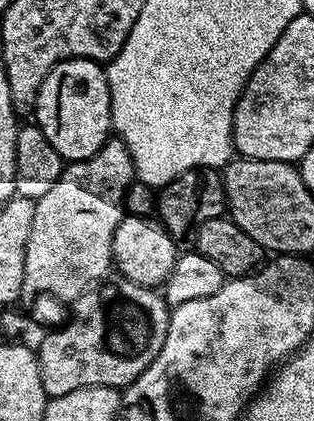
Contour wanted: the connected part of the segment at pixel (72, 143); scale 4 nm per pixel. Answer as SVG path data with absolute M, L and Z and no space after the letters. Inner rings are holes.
M67 59L54 65L54 69L50 69L50 73L46 73L40 86L34 108L35 115L35 126L40 127L42 133L46 133L50 145L54 145L54 149L58 149L58 153L66 161L94 157L94 153L98 153L98 149L102 149L102 145L108 142L112 131L107 70L94 59Z

